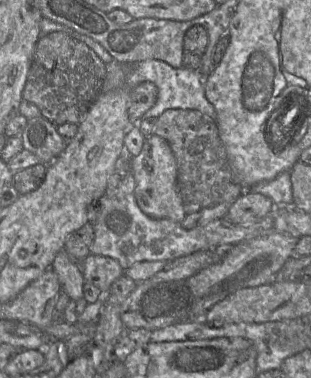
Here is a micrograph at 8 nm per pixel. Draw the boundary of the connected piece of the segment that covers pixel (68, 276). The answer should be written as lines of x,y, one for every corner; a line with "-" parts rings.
65,250
56,255
50,269
57,275
62,291
73,300
83,299
85,281
81,267

